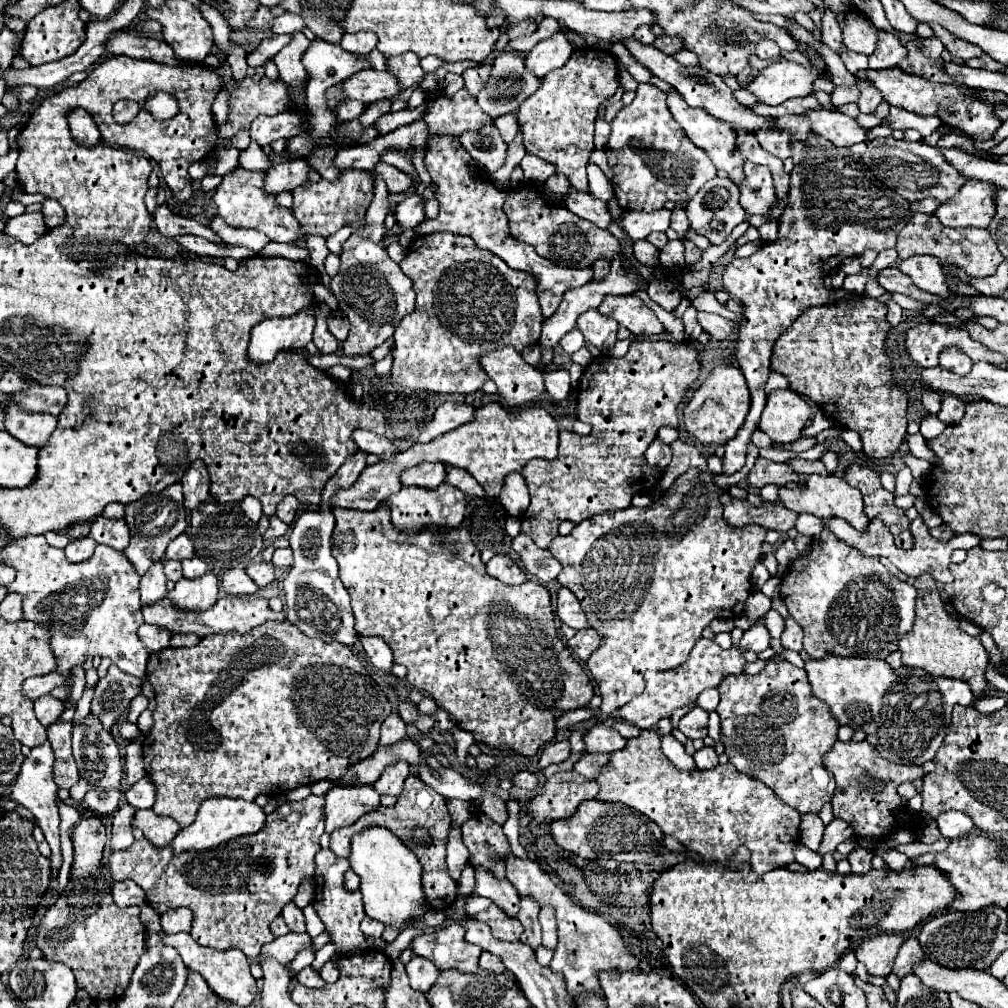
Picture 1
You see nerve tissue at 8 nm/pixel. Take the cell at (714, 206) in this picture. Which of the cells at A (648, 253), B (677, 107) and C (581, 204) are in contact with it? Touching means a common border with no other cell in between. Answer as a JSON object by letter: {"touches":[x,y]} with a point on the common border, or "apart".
{"A":"apart","B":{"touches":[733,181]},"C":"apart"}

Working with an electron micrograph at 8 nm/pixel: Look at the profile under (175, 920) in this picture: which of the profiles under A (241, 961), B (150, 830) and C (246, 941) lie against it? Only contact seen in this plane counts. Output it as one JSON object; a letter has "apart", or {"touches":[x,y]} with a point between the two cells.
{"A":{"touches":[178,933]},"B":"apart","C":{"touches":[186,908]}}

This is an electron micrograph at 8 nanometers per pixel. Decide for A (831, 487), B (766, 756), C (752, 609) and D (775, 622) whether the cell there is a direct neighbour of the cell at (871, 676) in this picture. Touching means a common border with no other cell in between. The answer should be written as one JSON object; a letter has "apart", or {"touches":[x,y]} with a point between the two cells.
{"A":"apart","B":{"touches":[818,698]},"C":"apart","D":"apart"}

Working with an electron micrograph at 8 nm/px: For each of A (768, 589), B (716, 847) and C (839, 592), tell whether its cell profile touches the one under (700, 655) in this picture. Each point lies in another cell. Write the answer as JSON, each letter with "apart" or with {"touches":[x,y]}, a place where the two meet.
{"A":"apart","B":{"touches":[647,728]},"C":"apart"}

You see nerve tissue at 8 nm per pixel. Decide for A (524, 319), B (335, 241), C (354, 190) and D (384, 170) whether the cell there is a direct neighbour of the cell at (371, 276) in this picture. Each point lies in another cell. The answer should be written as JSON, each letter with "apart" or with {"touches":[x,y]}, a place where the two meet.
{"A":{"touches":[414,294]},"B":{"touches":[345,242]},"C":{"touches":[368,205]},"D":{"touches":[383,181]}}

